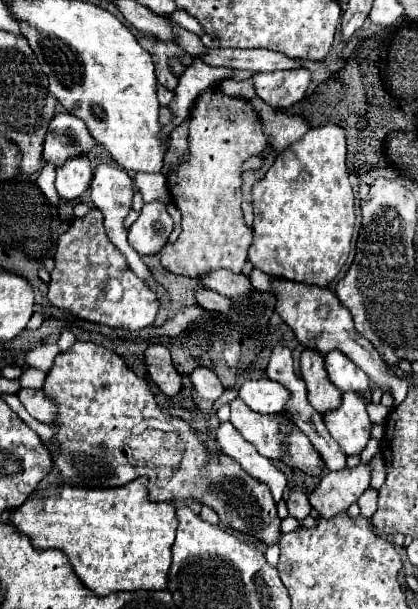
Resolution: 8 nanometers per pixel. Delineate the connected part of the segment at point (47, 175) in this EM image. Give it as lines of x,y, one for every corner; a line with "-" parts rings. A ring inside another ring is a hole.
44,163
42,165
42,171
40,171
40,175
38,175
38,187
42,189
42,193
44,193
44,197
50,201
50,205
52,207
56,207
58,203
60,203
60,197
58,197
58,193
56,193
56,189
54,189
54,179
56,179
56,173
54,173
54,167
50,165
50,163

